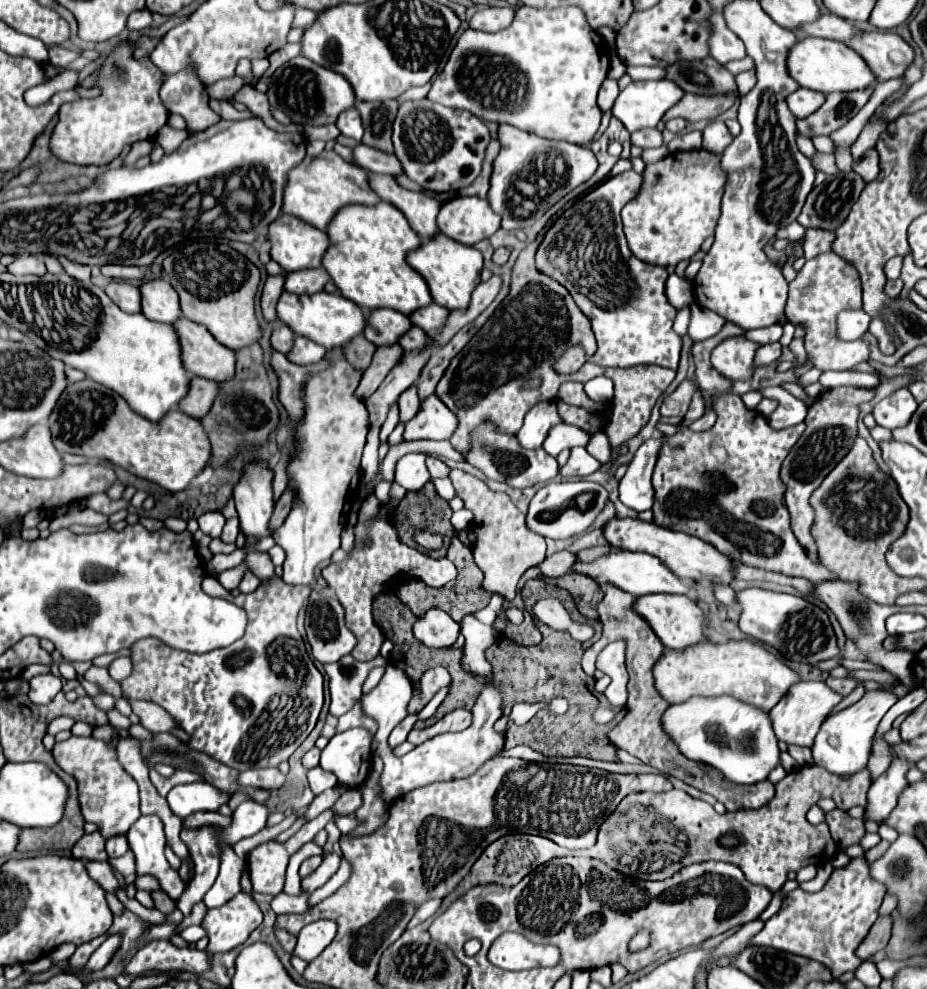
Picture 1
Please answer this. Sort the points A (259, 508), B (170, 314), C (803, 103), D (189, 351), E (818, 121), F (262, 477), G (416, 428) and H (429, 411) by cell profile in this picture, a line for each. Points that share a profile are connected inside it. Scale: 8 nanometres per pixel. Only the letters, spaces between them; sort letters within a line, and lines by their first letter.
A F
B
C
D
E
G H

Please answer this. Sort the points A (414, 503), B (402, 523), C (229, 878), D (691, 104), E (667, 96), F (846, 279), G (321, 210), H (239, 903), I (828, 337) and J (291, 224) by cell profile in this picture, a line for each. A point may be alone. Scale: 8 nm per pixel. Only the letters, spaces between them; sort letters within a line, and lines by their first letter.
A B
C
D
E
F I
G
H
J

